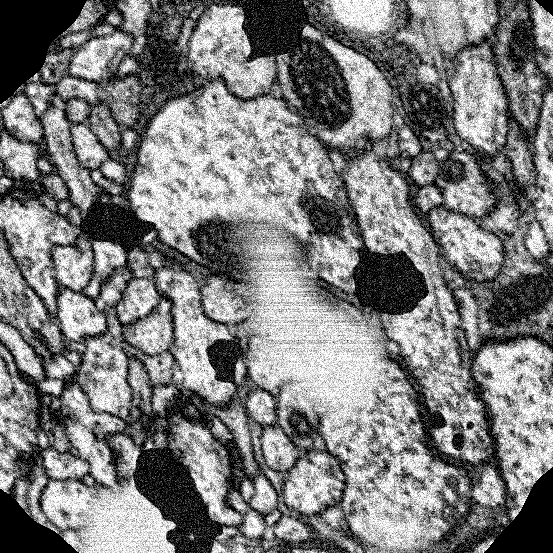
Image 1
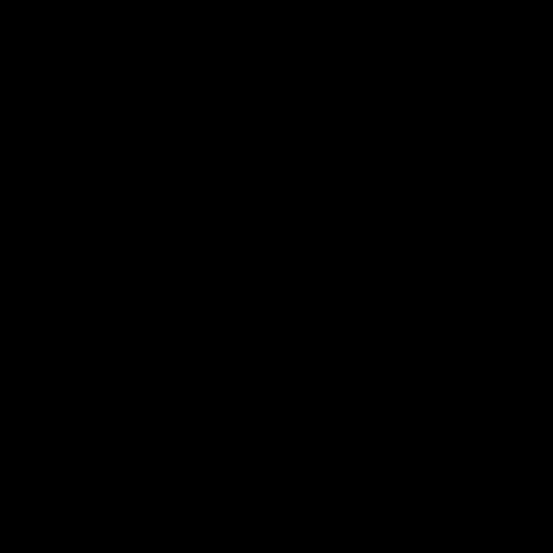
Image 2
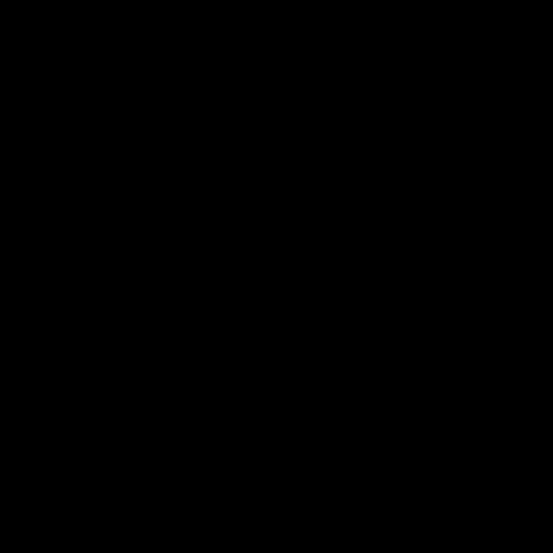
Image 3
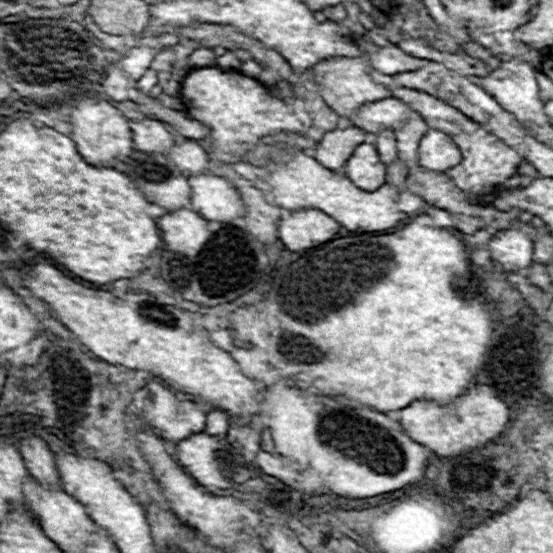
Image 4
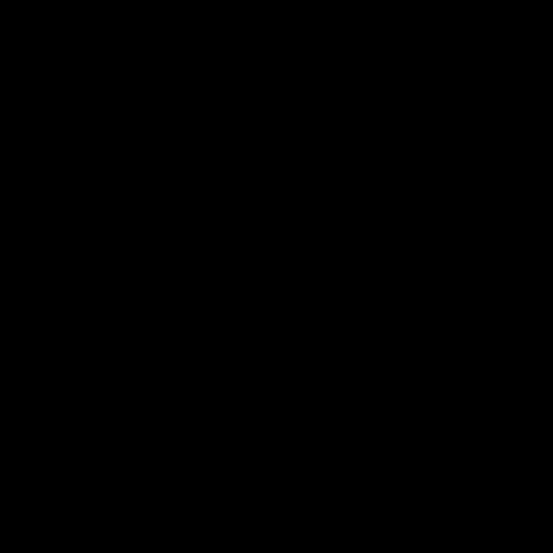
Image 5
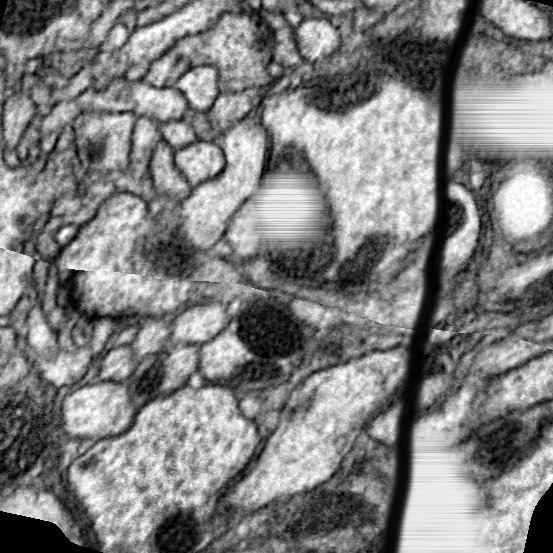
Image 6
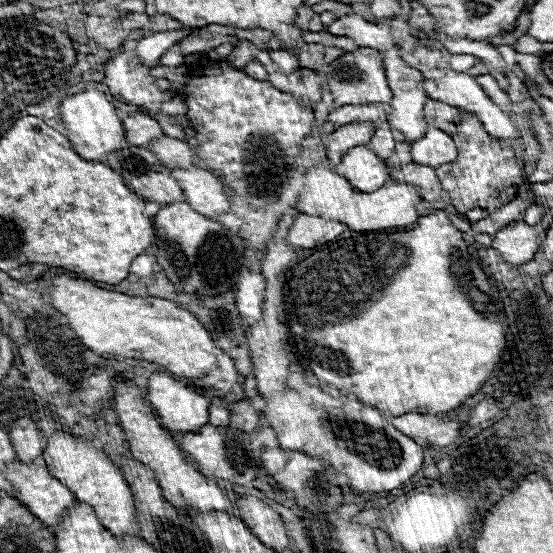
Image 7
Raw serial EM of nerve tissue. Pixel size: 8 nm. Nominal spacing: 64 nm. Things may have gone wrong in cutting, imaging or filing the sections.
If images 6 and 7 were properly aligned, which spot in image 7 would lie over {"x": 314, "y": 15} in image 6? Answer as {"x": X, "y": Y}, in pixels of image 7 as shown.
{"x": 538, "y": 235}

